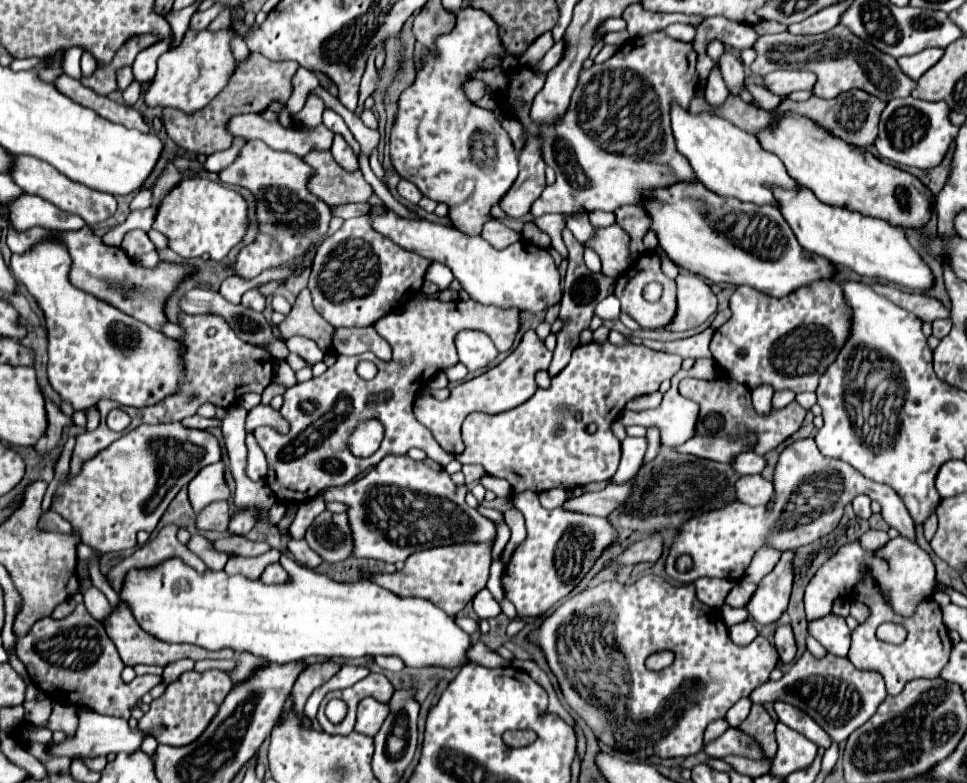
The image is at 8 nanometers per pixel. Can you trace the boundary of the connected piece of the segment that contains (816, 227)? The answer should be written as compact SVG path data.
M800 187L798 193L782 191L782 189L772 189L772 191L776 191L780 201L780 211L788 221L788 225L792 227L796 239L810 253L826 257L832 263L850 267L858 275L884 279L910 291L924 293L936 287L932 269L922 259L922 255L908 243L906 233L902 229L892 227L882 219L870 219L852 213L848 209L826 205L818 201L810 189L804 187Z

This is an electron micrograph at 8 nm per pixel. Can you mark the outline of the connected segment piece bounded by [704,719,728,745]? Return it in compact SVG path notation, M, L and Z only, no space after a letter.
M720 719L720 721L714 721L712 725L708 725L708 729L706 729L706 733L704 733L704 745L708 745L708 743L712 743L714 739L718 739L724 731L728 729L728 723L724 721L724 719Z

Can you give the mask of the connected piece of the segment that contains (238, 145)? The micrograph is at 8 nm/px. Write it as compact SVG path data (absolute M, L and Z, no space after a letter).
M234 137L230 149L208 155L208 159L206 159L206 163L204 163L204 169L214 171L214 173L220 173L222 169L226 169L228 165L232 165L232 163L236 161L236 157L240 155L240 151L242 151L244 145L246 145L246 139L244 139L244 137Z

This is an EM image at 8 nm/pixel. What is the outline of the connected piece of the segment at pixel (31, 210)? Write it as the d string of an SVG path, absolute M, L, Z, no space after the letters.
M24 195L16 205L12 205L10 223L16 231L26 231L32 227L46 227L46 229L60 229L60 231L74 231L84 227L80 217L68 215L36 195Z

